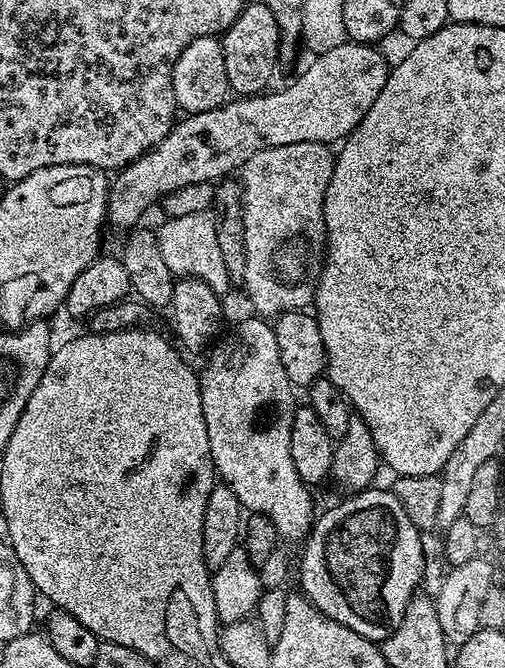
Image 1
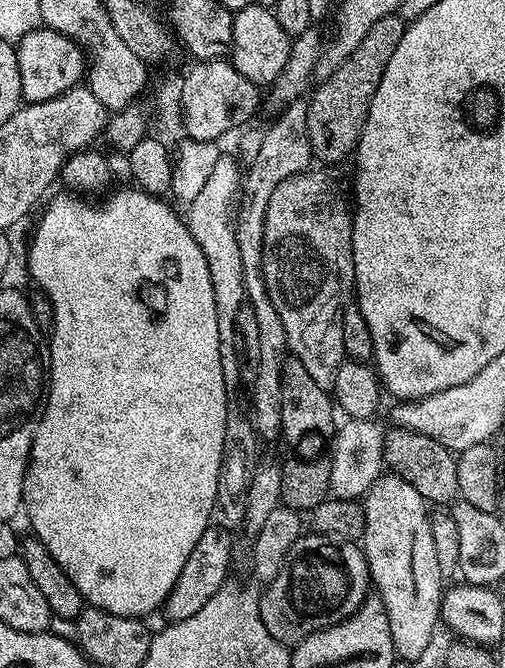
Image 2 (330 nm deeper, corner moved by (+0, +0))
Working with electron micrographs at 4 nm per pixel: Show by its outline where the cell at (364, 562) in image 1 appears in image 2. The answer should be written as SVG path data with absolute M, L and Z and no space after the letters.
M302 534L290 546L278 578L263 589L260 613L266 630L278 642L301 644L313 630L328 628L354 614L370 592L368 563L363 547L356 542L333 542L319 534Z

